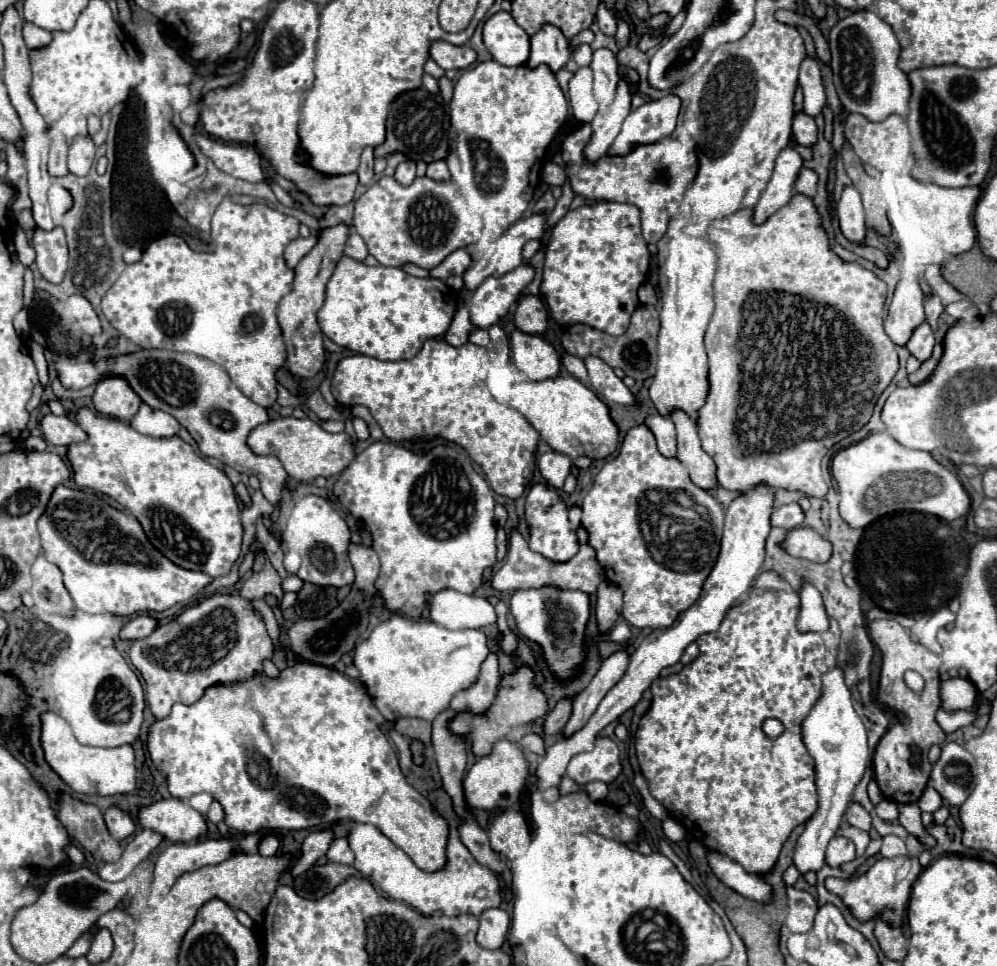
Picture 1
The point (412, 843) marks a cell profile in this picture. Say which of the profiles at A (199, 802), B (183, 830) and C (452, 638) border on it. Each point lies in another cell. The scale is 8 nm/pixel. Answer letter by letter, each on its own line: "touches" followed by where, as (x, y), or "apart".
A: touches (201, 792)
B: touches (176, 797)
C: touches (371, 702)

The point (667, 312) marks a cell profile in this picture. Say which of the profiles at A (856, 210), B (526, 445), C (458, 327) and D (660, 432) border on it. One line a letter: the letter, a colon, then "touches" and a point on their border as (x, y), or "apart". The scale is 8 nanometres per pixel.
A: apart
B: apart
C: apart
D: touches (663, 416)

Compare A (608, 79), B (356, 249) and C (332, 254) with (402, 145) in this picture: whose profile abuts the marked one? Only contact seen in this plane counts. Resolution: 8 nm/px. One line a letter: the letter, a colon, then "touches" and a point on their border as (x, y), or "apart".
A: apart
B: apart
C: apart

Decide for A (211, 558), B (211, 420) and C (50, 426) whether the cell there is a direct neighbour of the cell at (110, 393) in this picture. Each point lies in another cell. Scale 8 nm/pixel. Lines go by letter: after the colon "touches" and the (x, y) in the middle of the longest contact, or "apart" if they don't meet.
A: touches (108, 416)
B: touches (125, 379)
C: apart

